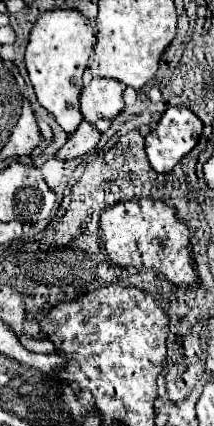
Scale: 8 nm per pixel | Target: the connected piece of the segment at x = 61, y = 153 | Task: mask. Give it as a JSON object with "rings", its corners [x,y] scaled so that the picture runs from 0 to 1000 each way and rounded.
{"rings":[[[383,284],[364,293],[364,303],[318,317],[318,331],[262,354],[262,373],[290,373],[290,378],[318,378],[318,373],[346,373],[346,369],[374,369],[374,364],[402,364],[421,350],[449,345],[467,326],[467,312],[402,284]]]}

